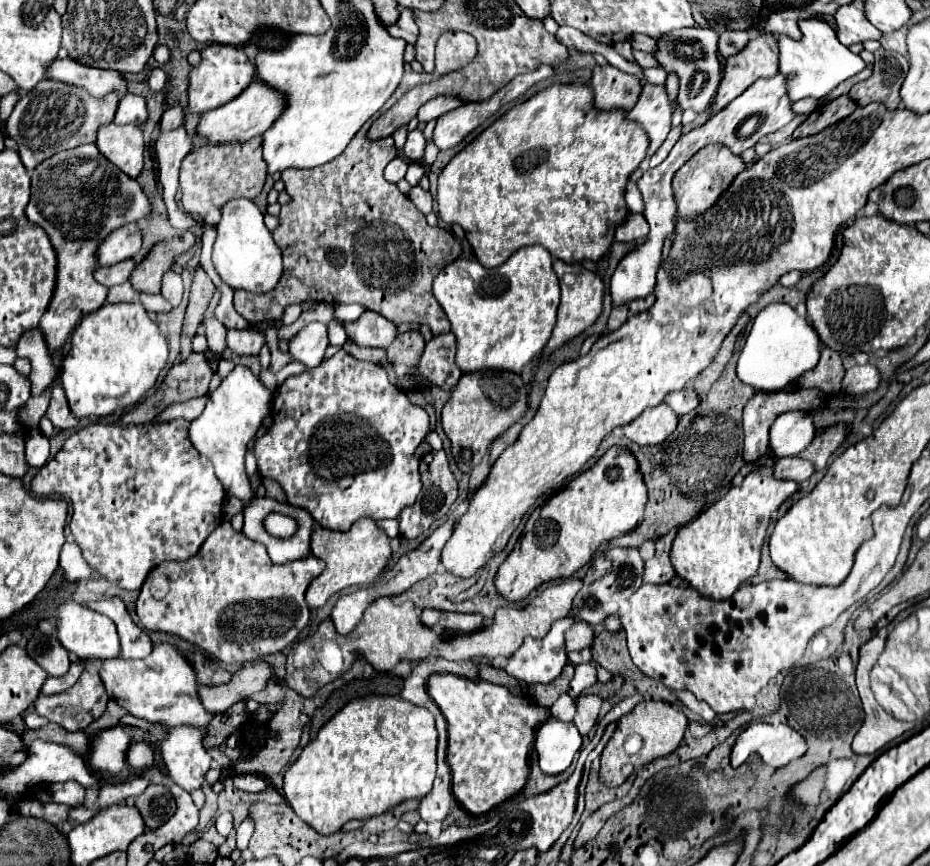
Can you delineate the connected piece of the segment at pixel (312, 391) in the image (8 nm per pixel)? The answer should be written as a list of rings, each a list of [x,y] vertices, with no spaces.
[[[337,350],[329,360],[325,360],[323,364],[319,364],[313,370],[307,370],[299,376],[289,376],[275,392],[273,400],[273,426],[267,428],[267,432],[255,442],[255,458],[257,458],[257,466],[259,466],[259,474],[261,476],[269,476],[273,480],[277,480],[281,484],[281,488],[285,490],[287,502],[295,504],[295,506],[303,506],[311,512],[311,516],[315,518],[315,522],[319,522],[319,526],[329,528],[329,530],[339,530],[339,532],[347,532],[359,518],[373,518],[373,520],[385,520],[385,518],[397,518],[399,512],[405,506],[411,506],[421,490],[421,474],[419,474],[419,460],[415,458],[415,450],[417,446],[423,442],[423,438],[427,436],[429,430],[429,414],[421,408],[409,402],[409,398],[399,392],[387,378],[387,372],[383,370],[383,366],[373,364],[373,362],[363,362],[353,358],[351,354],[347,354],[345,350]]]

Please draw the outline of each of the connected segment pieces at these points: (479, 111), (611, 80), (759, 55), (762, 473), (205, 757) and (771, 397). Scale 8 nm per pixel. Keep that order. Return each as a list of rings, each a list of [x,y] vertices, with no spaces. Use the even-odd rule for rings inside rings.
[[[523,74],[515,76],[505,88],[497,90],[491,98],[479,100],[479,102],[467,102],[459,108],[453,108],[445,114],[441,114],[435,122],[435,136],[433,142],[439,150],[455,148],[463,138],[473,132],[479,124],[483,124],[491,114],[495,114],[505,102],[511,102],[519,98],[523,92],[527,92],[535,82],[539,74]]]
[[[611,64],[595,66],[589,86],[593,88],[595,106],[599,110],[623,108],[629,112],[641,94],[641,80],[617,70]]]
[[[763,34],[763,36],[751,36],[749,44],[735,56],[727,58],[725,68],[723,68],[723,76],[717,88],[717,94],[709,106],[709,114],[715,114],[719,110],[723,110],[731,100],[735,100],[743,90],[747,90],[755,80],[759,78],[771,78],[779,72],[779,54],[777,54],[777,38],[773,38],[771,34]]]
[[[771,466],[753,470],[743,478],[741,486],[733,486],[719,502],[709,506],[691,520],[691,524],[685,524],[677,532],[671,546],[671,564],[677,576],[705,598],[731,598],[739,586],[757,572],[771,514],[781,506],[781,502],[797,492],[797,488],[797,482],[775,480],[771,476]]]
[[[169,728],[167,738],[161,742],[163,762],[169,776],[183,790],[200,789],[210,769],[211,756],[203,748],[205,730],[201,728]]]
[[[811,388],[811,390],[797,390],[797,392],[757,392],[745,406],[743,412],[743,430],[745,430],[745,450],[743,450],[743,458],[753,464],[761,458],[765,458],[765,454],[769,452],[769,430],[773,426],[773,422],[783,414],[783,412],[791,412],[791,410],[803,410],[803,412],[813,412],[815,408],[819,408],[825,400],[825,394]]]

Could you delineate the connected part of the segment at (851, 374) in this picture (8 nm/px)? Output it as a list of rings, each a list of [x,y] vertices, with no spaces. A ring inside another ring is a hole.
[[[873,364],[853,366],[845,374],[843,392],[845,394],[865,394],[865,392],[877,390],[879,384],[881,384],[881,374]]]

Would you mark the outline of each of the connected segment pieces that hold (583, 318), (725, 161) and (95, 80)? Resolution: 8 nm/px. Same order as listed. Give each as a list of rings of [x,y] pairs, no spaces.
[[[561,260],[553,262],[553,270],[561,280],[561,304],[559,304],[559,314],[557,314],[557,324],[553,328],[553,334],[545,346],[545,350],[539,356],[539,362],[543,362],[555,348],[567,344],[581,332],[585,332],[589,326],[595,324],[595,320],[601,314],[601,304],[603,304],[603,280],[599,272],[589,272],[589,270],[579,270],[579,264],[565,264]]]
[[[711,144],[709,148],[699,150],[673,178],[673,192],[675,192],[675,200],[677,200],[677,212],[679,216],[699,216],[699,212],[705,212],[705,208],[711,208],[711,204],[715,204],[715,200],[719,198],[719,194],[727,188],[727,184],[731,184],[731,180],[745,168],[745,162],[733,156],[719,156],[721,146]]]
[[[55,58],[47,70],[45,76],[63,84],[71,84],[71,86],[81,86],[87,92],[91,92],[91,96],[105,96],[107,92],[115,90],[119,92],[119,96],[127,94],[127,86],[125,80],[121,78],[119,72],[111,72],[111,70],[99,70],[99,68],[91,68],[85,66],[73,58]]]

